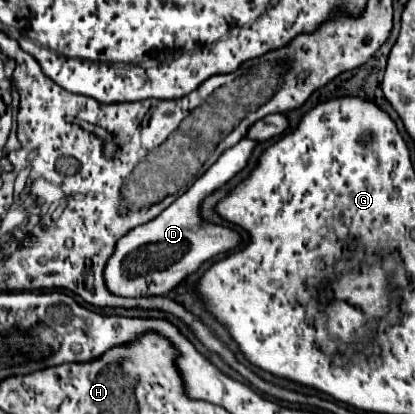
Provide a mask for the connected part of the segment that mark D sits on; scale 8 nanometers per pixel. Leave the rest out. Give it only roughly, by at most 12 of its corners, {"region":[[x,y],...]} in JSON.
{"region":[[241,140],[105,264],[115,296],[159,296],[239,244],[199,204],[247,166]]}

